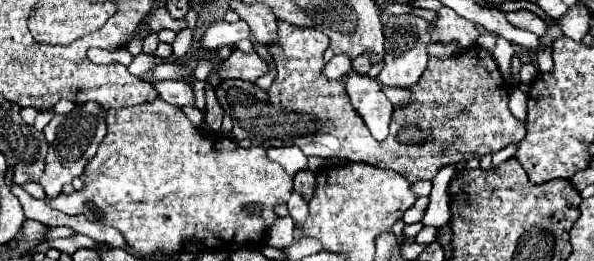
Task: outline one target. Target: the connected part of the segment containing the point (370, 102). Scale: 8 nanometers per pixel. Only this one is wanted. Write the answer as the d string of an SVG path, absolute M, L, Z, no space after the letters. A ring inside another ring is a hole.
M354 69L346 73L344 85L354 111L364 119L372 137L384 141L388 137L388 125L392 117L392 103L386 99L380 83Z

